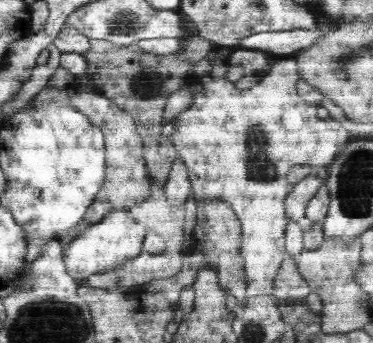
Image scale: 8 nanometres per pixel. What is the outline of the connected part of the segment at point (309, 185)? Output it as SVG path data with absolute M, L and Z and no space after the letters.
M316 174L304 176L304 180L300 180L296 186L293 186L294 190L291 190L286 198L287 216L292 220L304 221L306 204L325 184L326 180Z

